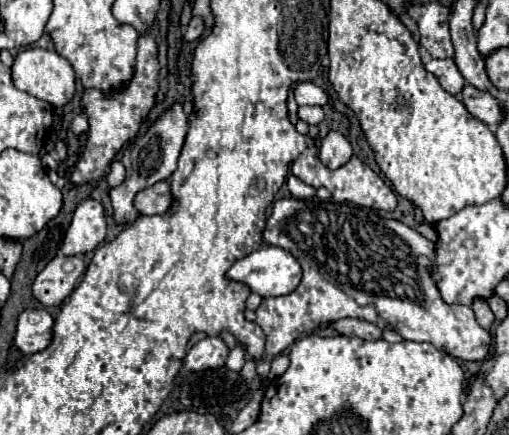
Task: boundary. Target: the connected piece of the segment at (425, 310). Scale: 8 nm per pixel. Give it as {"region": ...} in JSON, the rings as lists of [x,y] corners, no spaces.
{"region":[[[307,198],[307,200],[277,200],[263,232],[263,240],[271,246],[279,246],[291,252],[301,268],[303,280],[287,296],[265,298],[257,312],[257,324],[265,332],[267,356],[281,354],[299,336],[319,328],[321,324],[335,322],[339,318],[361,318],[383,328],[393,328],[403,340],[429,342],[437,350],[443,350],[459,360],[485,360],[491,348],[491,334],[479,326],[475,312],[469,306],[445,304],[439,296],[435,282],[431,280],[429,268],[435,262],[435,244],[409,228],[399,220],[381,218],[371,208],[359,208],[353,204],[337,204],[331,200]]]}

